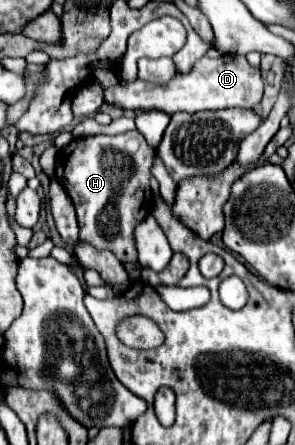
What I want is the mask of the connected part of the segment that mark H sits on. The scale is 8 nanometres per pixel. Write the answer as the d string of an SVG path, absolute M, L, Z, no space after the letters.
M138 131L124 135L86 135L58 151L56 179L70 195L78 225L80 243L112 251L122 263L136 261L134 227L150 215L150 167L154 151Z

